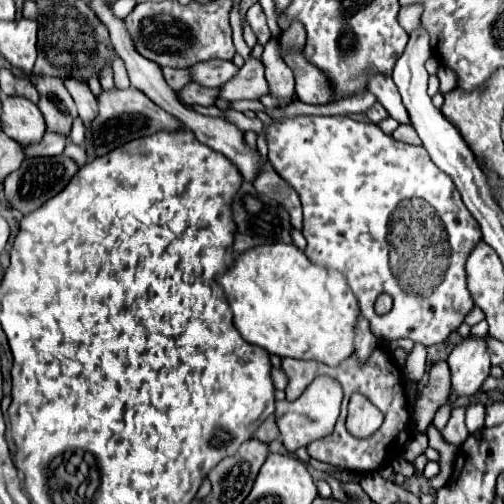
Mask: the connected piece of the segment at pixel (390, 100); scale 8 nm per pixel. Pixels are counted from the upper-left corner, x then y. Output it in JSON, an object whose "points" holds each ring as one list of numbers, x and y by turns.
{"points":[[387,74,369,76,369,90,377,96,377,100,383,104,383,108,389,112,391,118,395,118,399,124,407,124,407,110,401,104,401,96,391,76]]}

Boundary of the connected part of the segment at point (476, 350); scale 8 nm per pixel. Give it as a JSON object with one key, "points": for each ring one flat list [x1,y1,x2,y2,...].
{"points":[[465,338,449,354,447,364,451,370,451,392,455,392,457,398,473,396,489,376,491,368,487,350,483,348,483,338]]}

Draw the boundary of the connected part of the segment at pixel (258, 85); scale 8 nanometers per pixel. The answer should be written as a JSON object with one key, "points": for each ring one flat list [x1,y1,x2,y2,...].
{"points":[[251,56,243,64,243,68,219,88,219,98,223,100,241,100,241,98,251,98,257,100,259,96,269,94,267,80,263,76,263,64]]}

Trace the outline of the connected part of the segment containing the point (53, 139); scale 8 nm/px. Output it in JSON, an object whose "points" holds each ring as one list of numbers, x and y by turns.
{"points":[[47,132,41,138,41,142,35,142,35,144,25,146,23,152,25,152,27,158,33,158,33,156,57,156,57,154,63,152,63,148,65,148,67,142,69,140,65,136,53,136,51,132]]}

